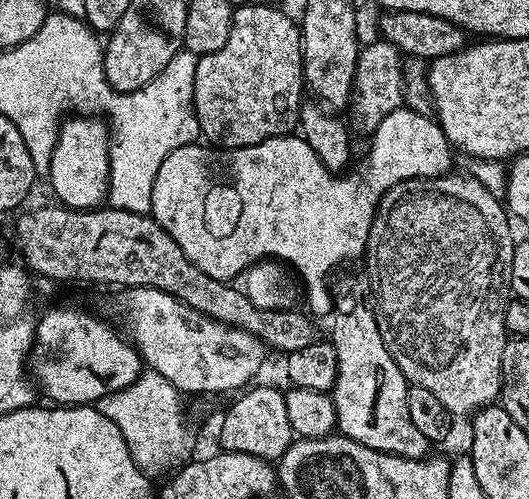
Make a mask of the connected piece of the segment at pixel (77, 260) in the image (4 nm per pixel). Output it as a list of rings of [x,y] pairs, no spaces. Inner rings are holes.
[[[48,205],[45,209],[21,212],[16,221],[16,245],[24,256],[23,264],[33,274],[41,273],[52,281],[89,281],[92,285],[116,285],[130,289],[154,287],[158,291],[166,291],[174,295],[174,299],[186,303],[186,307],[194,307],[194,311],[202,311],[202,315],[218,323],[226,323],[254,335],[269,350],[277,349],[281,355],[310,347],[310,343],[318,340],[317,322],[307,312],[259,309],[250,303],[243,289],[206,275],[202,267],[194,267],[194,263],[186,259],[186,251],[174,243],[172,236],[156,222],[155,217],[103,208],[84,209],[79,213],[76,209]]]

